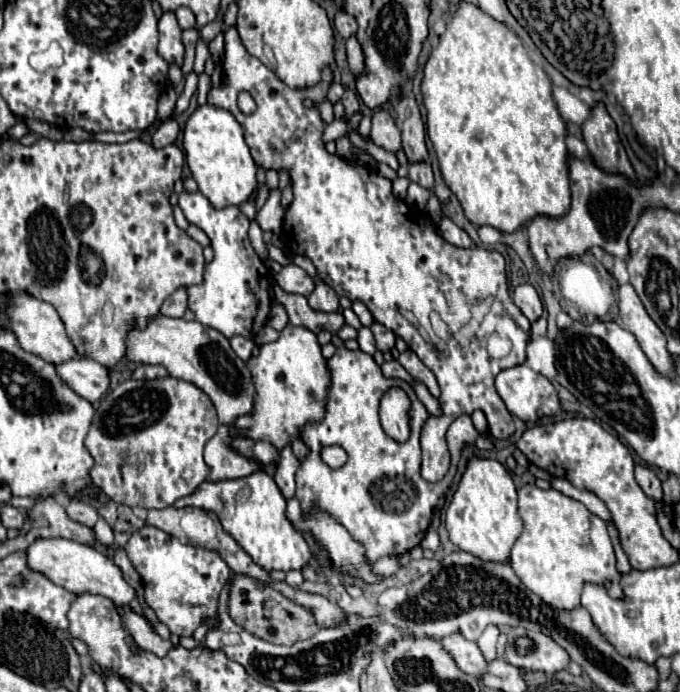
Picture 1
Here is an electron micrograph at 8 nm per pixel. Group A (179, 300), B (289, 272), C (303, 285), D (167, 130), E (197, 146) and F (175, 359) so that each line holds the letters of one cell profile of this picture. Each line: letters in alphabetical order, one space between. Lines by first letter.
A
B C
D
E
F

